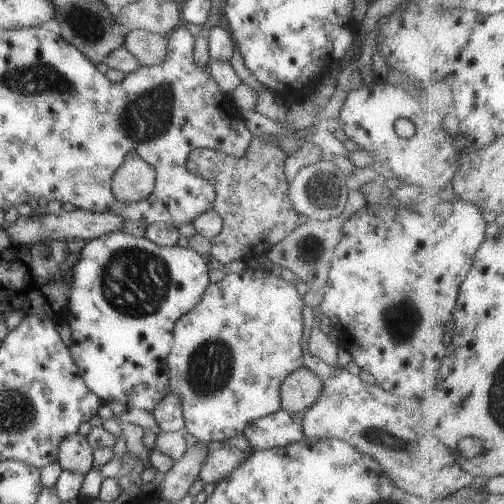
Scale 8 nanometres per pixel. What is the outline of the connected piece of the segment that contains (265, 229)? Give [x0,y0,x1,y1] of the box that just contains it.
[186,136,298,265]

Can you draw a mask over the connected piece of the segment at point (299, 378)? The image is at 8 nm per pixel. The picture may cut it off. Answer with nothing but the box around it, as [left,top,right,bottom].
[281,367,323,415]

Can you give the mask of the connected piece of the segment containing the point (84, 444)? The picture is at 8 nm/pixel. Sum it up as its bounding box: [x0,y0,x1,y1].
[57,433,93,474]

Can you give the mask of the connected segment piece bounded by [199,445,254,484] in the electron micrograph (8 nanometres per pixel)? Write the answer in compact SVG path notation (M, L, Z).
M226 445L224 448L212 450L208 453L204 461L202 470L199 472L199 478L205 484L218 484L223 478L226 478L241 462L248 458L254 448L240 450L237 447Z

